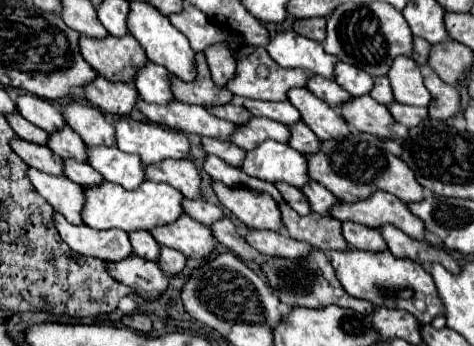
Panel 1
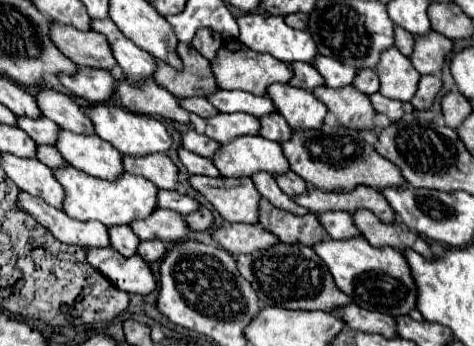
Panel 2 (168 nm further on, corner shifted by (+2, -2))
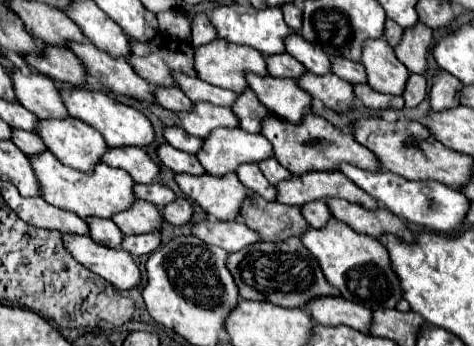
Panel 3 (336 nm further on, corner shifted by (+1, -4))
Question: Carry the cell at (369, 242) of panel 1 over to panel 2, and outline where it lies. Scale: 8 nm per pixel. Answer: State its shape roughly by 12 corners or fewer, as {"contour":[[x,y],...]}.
{"contour":[[346,211],[318,213],[320,225],[332,239],[360,235]]}

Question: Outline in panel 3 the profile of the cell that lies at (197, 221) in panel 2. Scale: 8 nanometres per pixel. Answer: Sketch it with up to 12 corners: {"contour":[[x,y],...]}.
{"contour":[[185,197],[163,207],[163,219],[171,225],[187,225],[195,215]]}

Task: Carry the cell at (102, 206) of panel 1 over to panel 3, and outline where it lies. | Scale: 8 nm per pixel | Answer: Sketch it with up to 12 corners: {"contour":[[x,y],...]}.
{"contour":[[45,151],[31,157],[43,199],[81,219],[111,219],[137,201],[127,171],[93,175]]}

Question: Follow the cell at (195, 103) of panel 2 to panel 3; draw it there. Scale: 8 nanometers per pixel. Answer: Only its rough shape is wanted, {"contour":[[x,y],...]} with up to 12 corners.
{"contour":[[155,87],[155,101],[171,111],[193,109],[179,87]]}

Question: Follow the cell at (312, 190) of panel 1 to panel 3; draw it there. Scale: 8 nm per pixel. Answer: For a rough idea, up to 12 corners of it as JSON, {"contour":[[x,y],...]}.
{"contour":[[273,157],[261,161],[259,169],[271,185],[293,177]]}

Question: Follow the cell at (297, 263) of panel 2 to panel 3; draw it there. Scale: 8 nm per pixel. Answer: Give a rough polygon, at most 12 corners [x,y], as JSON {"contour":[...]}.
{"contour":[[299,237],[227,257],[243,299],[305,307],[341,295]]}

